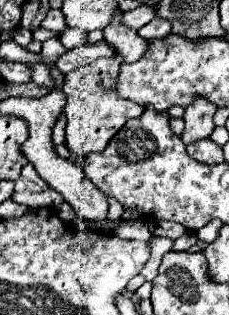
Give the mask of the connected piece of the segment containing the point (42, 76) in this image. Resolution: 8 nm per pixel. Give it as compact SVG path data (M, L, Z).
M26 63L26 65L32 69L32 81L34 81L34 83L54 87L54 85L52 85L52 79L50 79L50 73L48 73L48 69L46 69L46 65L42 65L42 63Z

